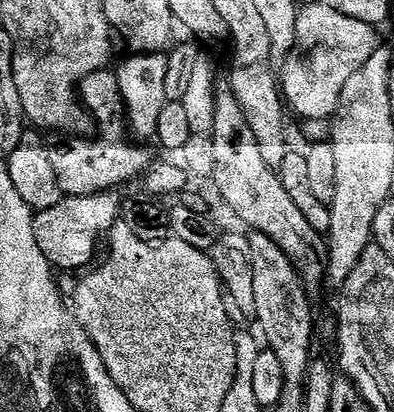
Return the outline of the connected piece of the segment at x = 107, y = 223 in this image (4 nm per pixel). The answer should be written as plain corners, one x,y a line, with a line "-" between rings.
112,190
97,195
64,197
57,206
36,213
34,234
52,267
77,270
89,266
102,234
103,237
108,235
120,219
123,202
119,195
118,191

